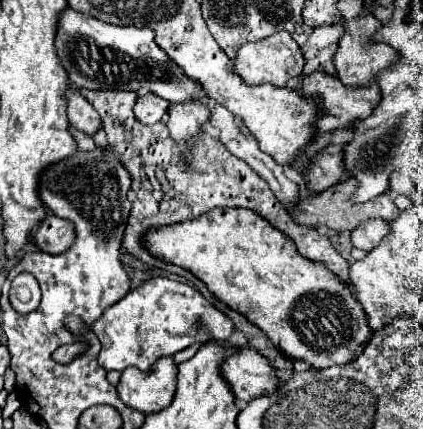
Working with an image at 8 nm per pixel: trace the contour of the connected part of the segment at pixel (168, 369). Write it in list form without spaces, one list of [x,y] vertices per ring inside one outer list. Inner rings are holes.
[[[162,357],[150,371],[128,367],[116,385],[120,399],[142,413],[156,413],[170,405],[176,391],[176,365],[172,357]]]

